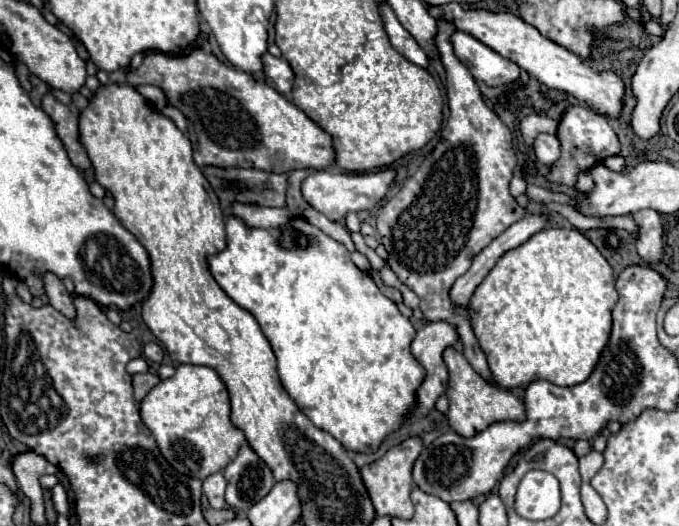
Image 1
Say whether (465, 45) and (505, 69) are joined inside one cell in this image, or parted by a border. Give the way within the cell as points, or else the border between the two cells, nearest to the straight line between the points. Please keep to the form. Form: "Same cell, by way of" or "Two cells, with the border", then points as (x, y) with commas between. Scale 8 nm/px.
Same cell, by way of (479, 48)

